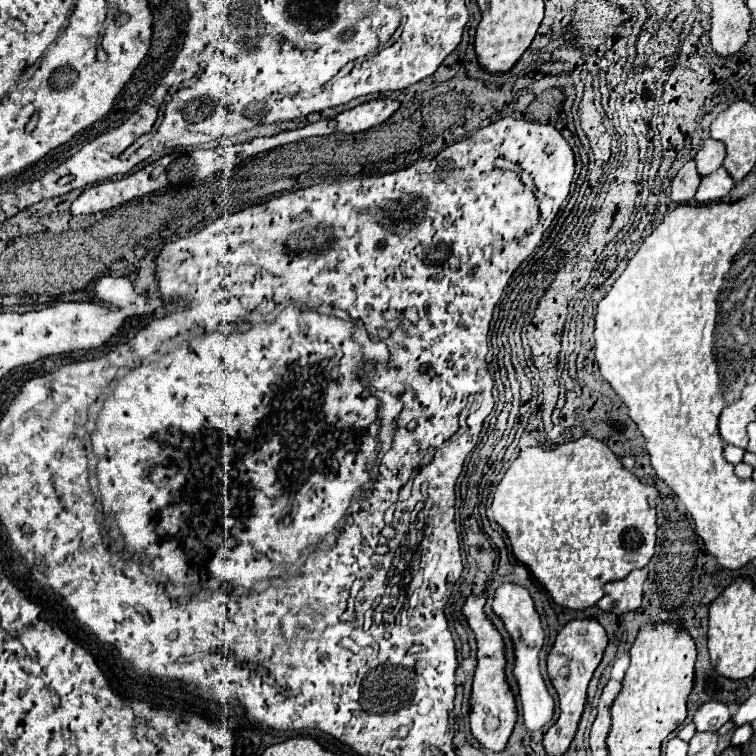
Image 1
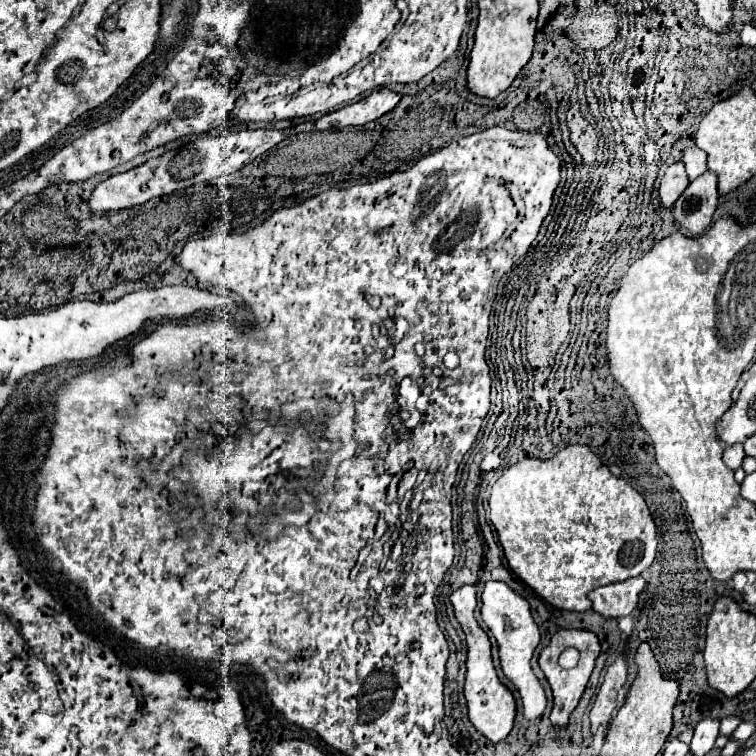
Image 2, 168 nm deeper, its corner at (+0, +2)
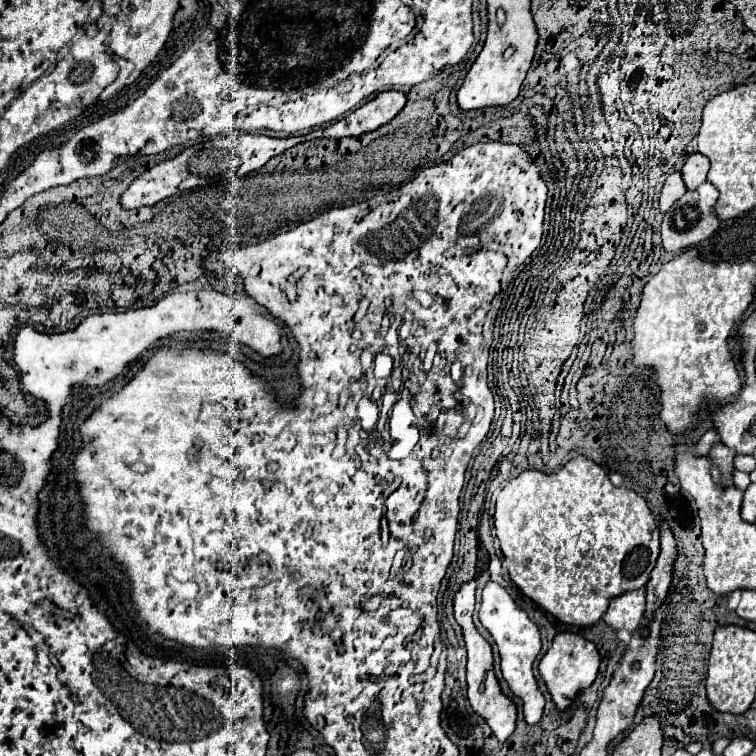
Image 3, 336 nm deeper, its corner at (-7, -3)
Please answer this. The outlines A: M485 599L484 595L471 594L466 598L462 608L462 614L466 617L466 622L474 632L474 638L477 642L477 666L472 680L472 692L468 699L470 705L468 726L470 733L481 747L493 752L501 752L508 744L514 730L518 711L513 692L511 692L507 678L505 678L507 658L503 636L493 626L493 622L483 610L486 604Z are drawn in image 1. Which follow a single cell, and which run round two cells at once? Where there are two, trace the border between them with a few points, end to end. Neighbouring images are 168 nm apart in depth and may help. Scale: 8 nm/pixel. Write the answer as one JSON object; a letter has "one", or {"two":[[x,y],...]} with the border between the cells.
{"A":"one"}

